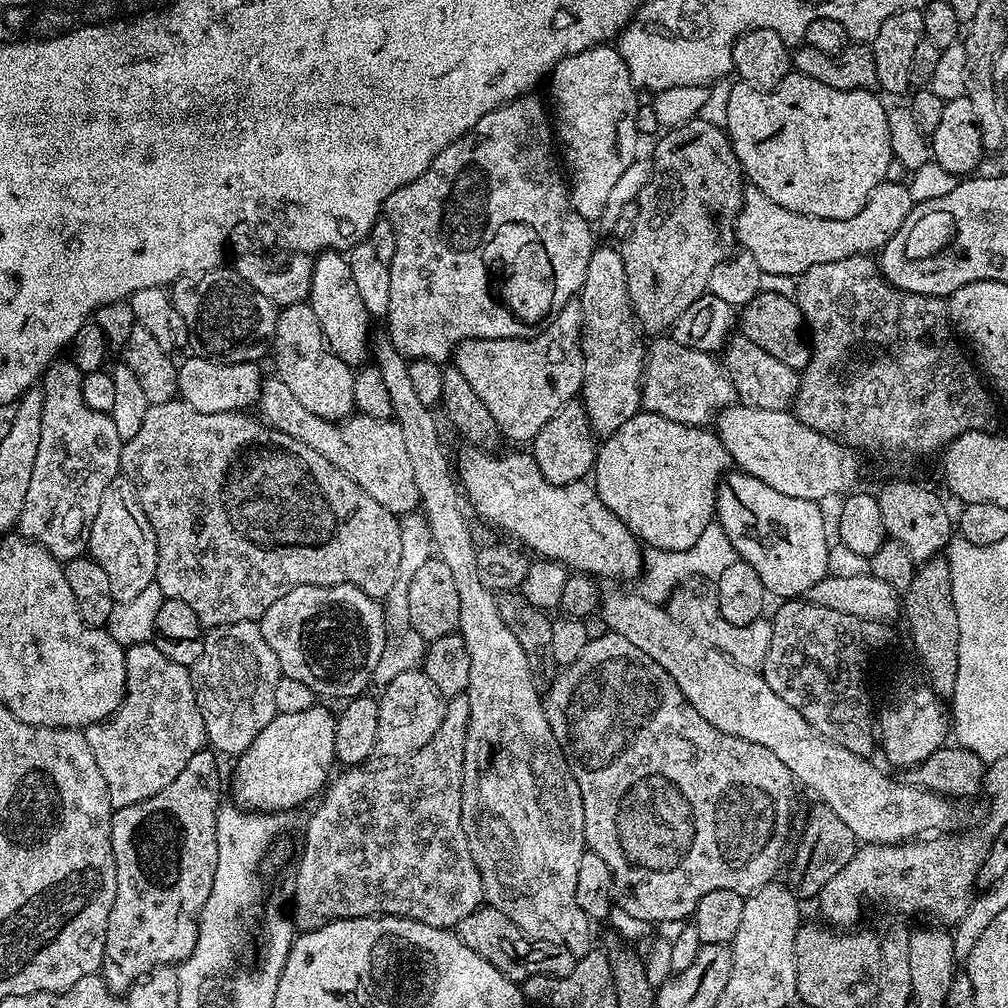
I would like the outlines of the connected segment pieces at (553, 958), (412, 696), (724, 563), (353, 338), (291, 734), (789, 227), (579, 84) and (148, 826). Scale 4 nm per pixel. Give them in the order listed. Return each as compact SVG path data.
M481 906L466 918L462 918L458 926L458 935L462 942L466 942L466 946L470 946L470 950L474 950L474 954L486 958L486 962L490 962L499 972L506 973L511 980L517 982L523 981L525 976L541 974L565 976L570 974L570 970L577 962L577 957L571 956L569 952L545 950L540 946L532 946L524 956L524 944L526 945L524 933L520 931L518 925L510 922L510 918L506 918L506 914L491 906Z
M413 670L398 674L393 681L385 685L379 693L380 709L378 710L378 742L376 752L388 757L389 761L402 760L412 756L442 726L442 718L446 707L445 697L437 692L436 687L426 678L422 670Z
M710 523L706 530L702 530L702 538L694 542L686 550L662 550L661 548L648 548L644 552L644 566L639 577L638 594L650 602L664 606L672 597L672 591L681 584L703 578L708 582L715 582L727 568L734 566L738 559L730 538L726 538L726 530L718 523Z
M322 252L313 259L307 303L311 304L314 315L318 317L318 326L322 326L322 334L329 350L338 354L342 362L353 366L363 365L370 356L370 317L354 286L354 274L350 274L347 255Z
M313 706L298 714L276 715L270 726L250 742L248 749L235 757L231 799L237 805L254 812L288 814L291 808L306 803L310 796L319 797L323 793L333 775L332 764L337 763L334 754L336 717L320 707Z
M885 180L873 190L866 206L862 206L854 218L827 220L786 210L778 206L778 202L766 198L762 190L748 186L736 213L734 236L740 239L739 247L743 251L754 254L754 262L758 262L761 273L796 278L810 270L810 266L879 253L884 244L898 234L898 226L906 222L913 203L907 183L895 184Z
M600 44L597 48L582 50L578 54L562 58L562 62L558 62L550 73L550 84L551 80L554 136L558 141L563 163L564 160L568 163L566 180L570 185L572 208L584 220L596 222L603 217L606 202L610 199L618 178L625 172L626 166L630 166L630 162L638 156L636 152L638 89L632 83L630 70L626 70L626 62L622 62L619 51L608 44Z
M205 750L194 754L190 762L186 762L186 770L166 786L166 790L158 790L150 798L138 802L134 806L118 808L112 814L112 853L116 863L116 893L114 894L114 906L110 910L110 918L106 926L106 946L104 947L104 963L102 965L102 975L106 986L117 994L127 993L128 989L137 980L143 980L148 973L161 966L179 966L194 950L198 942L198 926L200 925L200 911L202 906L206 906L206 898L210 898L210 890L214 886L214 874L218 866L218 834L216 833L216 823L222 797L220 797L220 764L217 753L212 750Z

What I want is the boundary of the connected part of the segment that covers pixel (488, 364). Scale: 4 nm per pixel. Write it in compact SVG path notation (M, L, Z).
M574 298L558 314L553 316L535 336L526 340L463 340L456 347L454 353L454 366L464 377L470 381L470 386L486 402L486 410L494 418L501 437L508 440L524 440L531 442L562 410L562 406L573 403L579 397L580 387L584 384L584 359L580 349L580 331L582 330L582 306L579 299Z

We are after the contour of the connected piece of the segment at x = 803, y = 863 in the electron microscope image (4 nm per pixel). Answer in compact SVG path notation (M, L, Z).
M819 802L813 805L804 820L804 830L796 844L796 857L792 860L792 869L789 870L786 879L793 895L804 902L811 896L812 899L819 897L826 882L830 882L830 878L834 878L834 874L838 874L838 870L842 870L842 866L850 862L850 858L854 858L858 847L854 830L850 830L850 826L846 826L846 822L842 822L842 818L838 818L838 814L830 810L830 806Z

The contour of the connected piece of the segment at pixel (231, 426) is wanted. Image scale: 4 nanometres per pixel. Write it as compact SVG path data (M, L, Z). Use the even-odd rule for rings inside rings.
M180 398L161 404L149 404L146 410L146 418L142 418L142 426L134 438L123 441L120 449L120 471L134 486L136 501L140 509L146 514L150 526L154 530L154 538L158 546L158 566L156 567L156 583L162 590L165 598L186 602L194 614L198 614L201 624L205 629L223 628L225 624L234 622L246 622L247 620L259 621L260 617L282 598L282 594L290 594L298 586L338 586L339 584L353 584L358 586L366 594L374 599L383 601L389 593L394 578L397 577L397 563L401 561L400 521L394 518L393 513L386 510L366 490L358 486L345 472L338 470L318 450L310 450L305 442L298 442L298 438L290 438L288 434L282 434L276 428L271 428L263 419L255 418L247 411L235 411L224 413L199 413L190 405L185 404ZM194 468L212 468L212 478L204 476L204 472L198 472ZM182 482L192 482L184 490ZM224 486L224 500L218 496L218 490Z

